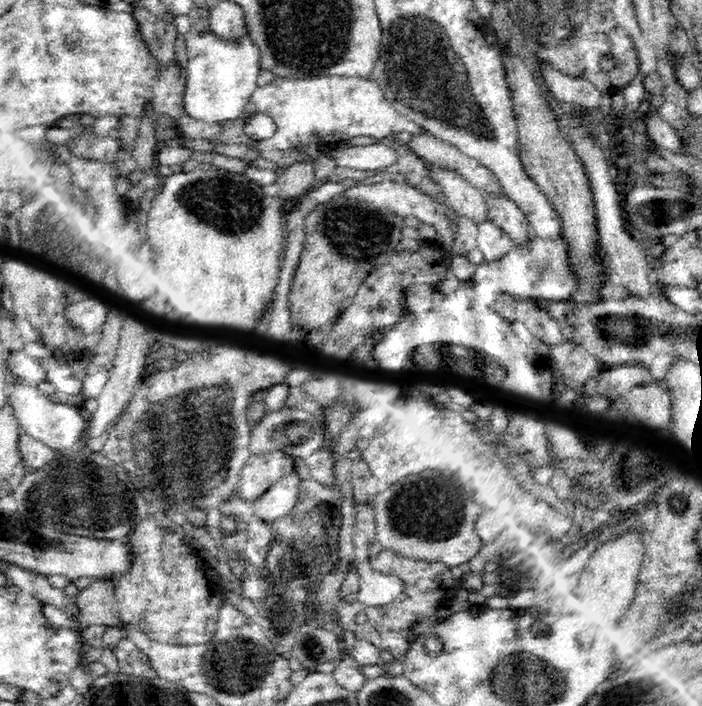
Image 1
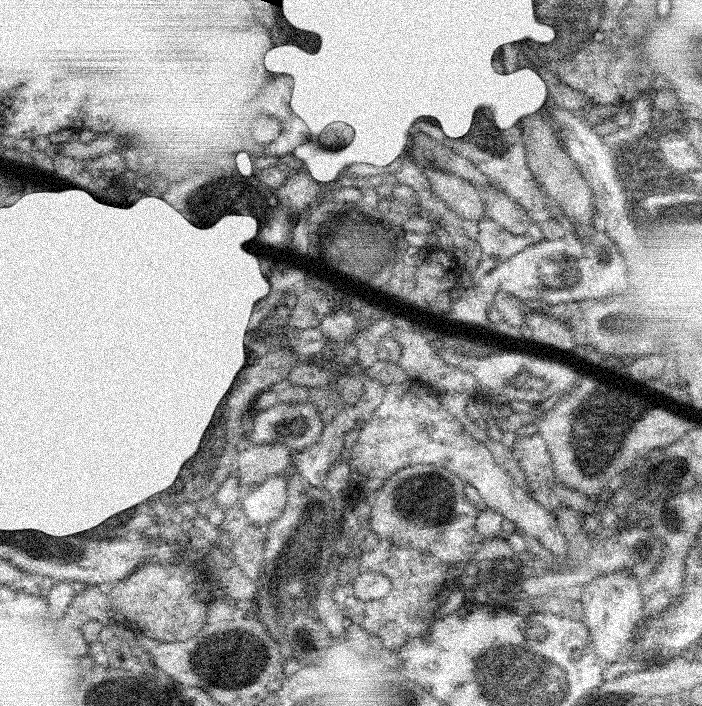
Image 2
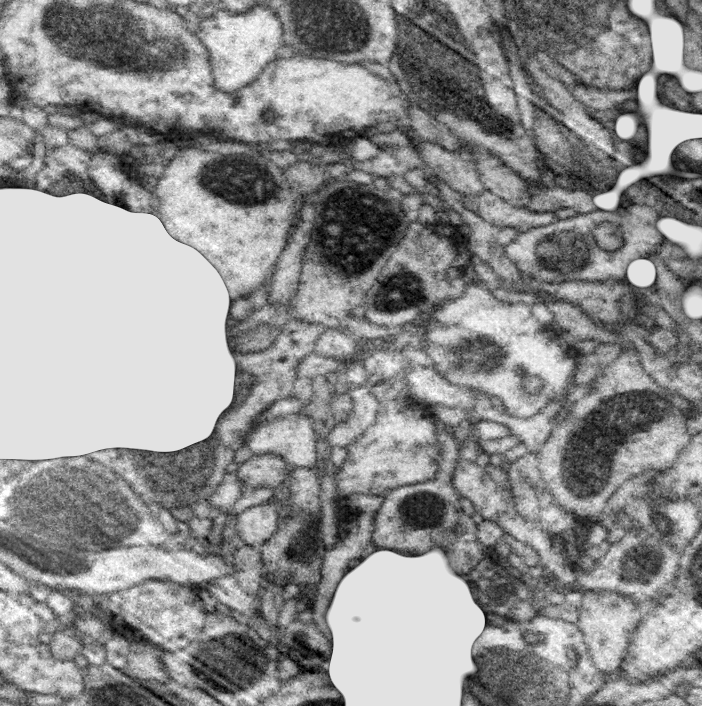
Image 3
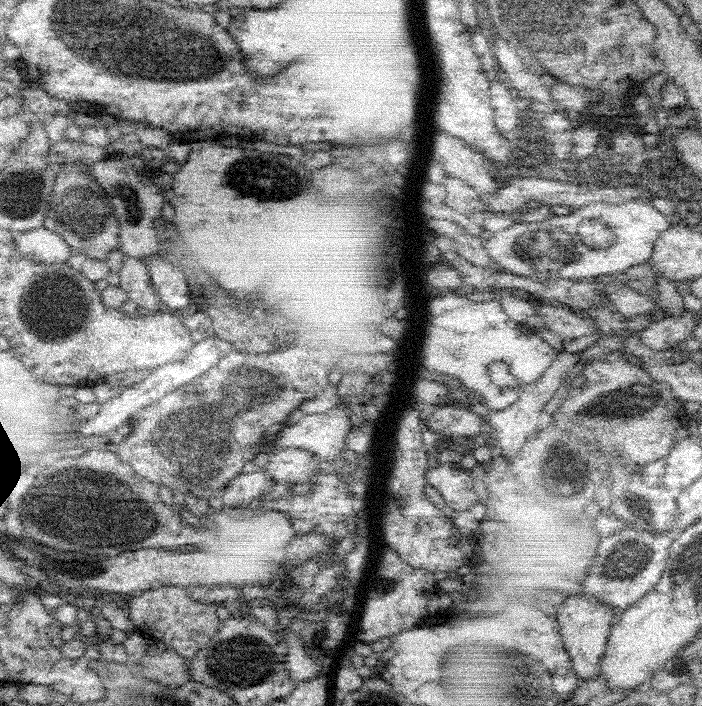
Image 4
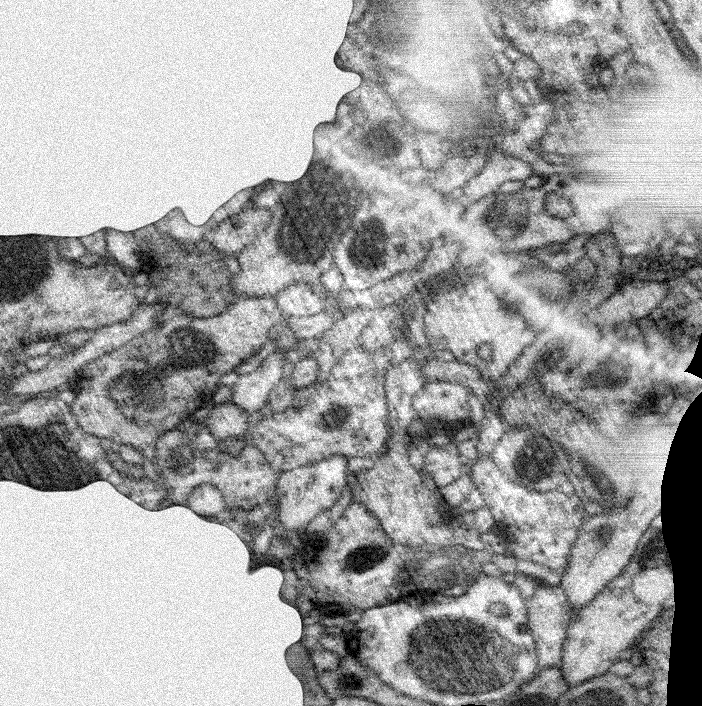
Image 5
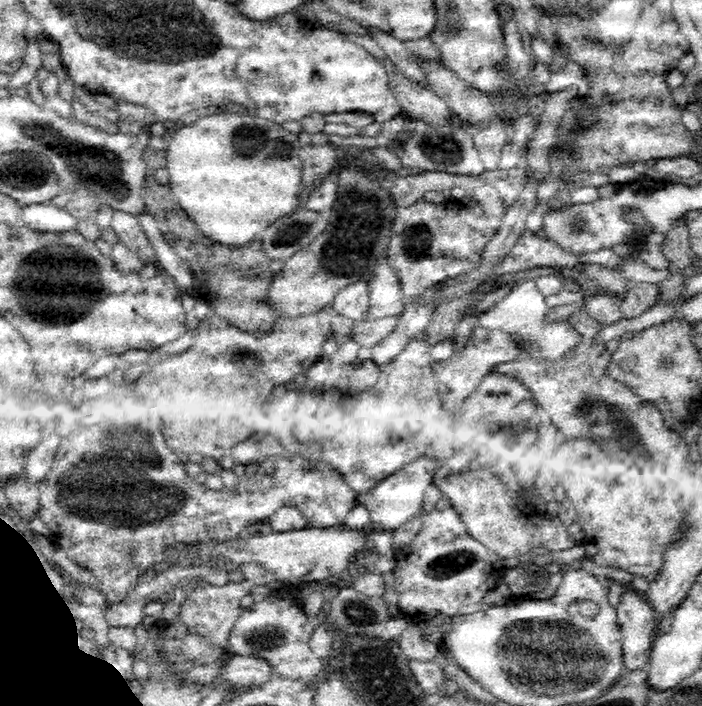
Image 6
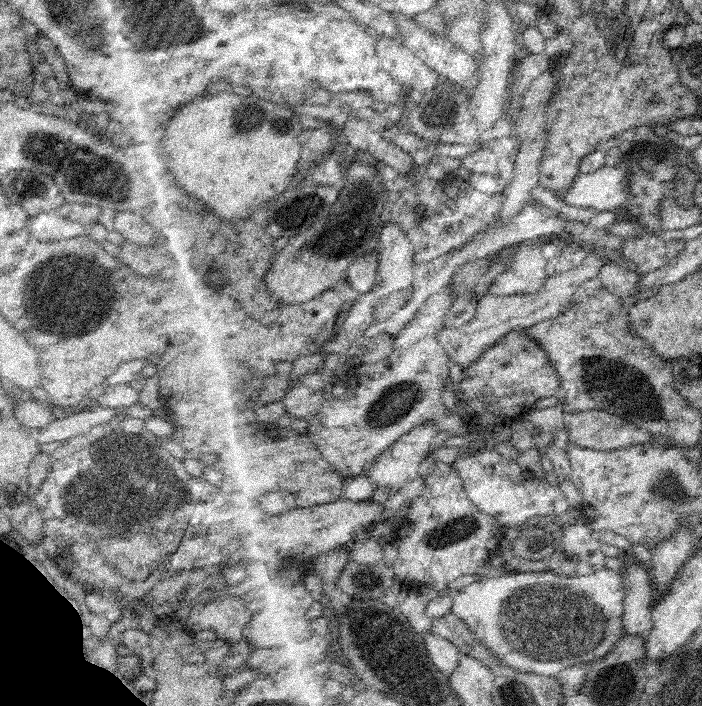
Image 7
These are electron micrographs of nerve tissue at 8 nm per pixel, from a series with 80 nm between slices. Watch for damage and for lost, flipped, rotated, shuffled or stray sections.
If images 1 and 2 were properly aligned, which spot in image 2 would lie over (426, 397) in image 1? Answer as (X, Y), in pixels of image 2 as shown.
(433, 401)

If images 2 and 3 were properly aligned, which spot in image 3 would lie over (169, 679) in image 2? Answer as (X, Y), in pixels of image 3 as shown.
(167, 684)

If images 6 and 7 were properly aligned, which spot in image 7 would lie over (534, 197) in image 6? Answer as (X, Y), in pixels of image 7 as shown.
(534, 166)

